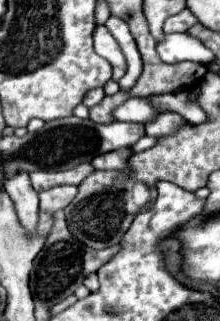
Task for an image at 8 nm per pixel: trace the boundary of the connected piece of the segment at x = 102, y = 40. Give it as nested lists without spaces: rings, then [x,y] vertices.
[[[97,26],[95,30],[95,52],[103,56],[111,68],[113,68],[113,78],[121,78],[125,74],[125,56],[117,44],[117,40],[109,34],[105,26]]]

